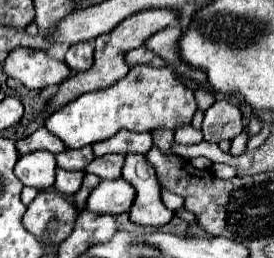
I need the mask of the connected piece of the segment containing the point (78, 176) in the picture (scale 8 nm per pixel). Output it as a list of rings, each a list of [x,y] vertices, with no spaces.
[[[56,169],[56,189],[64,195],[74,195],[84,179],[86,171],[66,171],[66,169]]]

